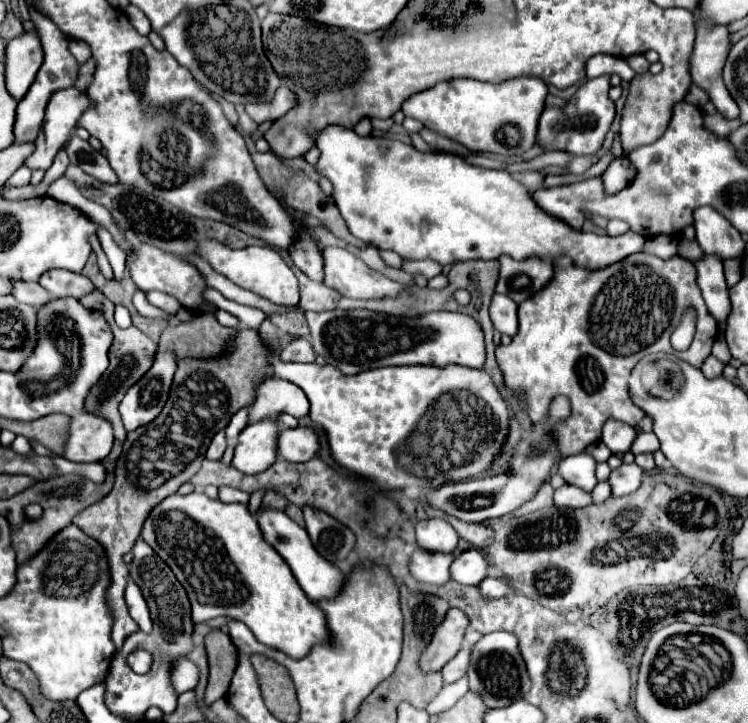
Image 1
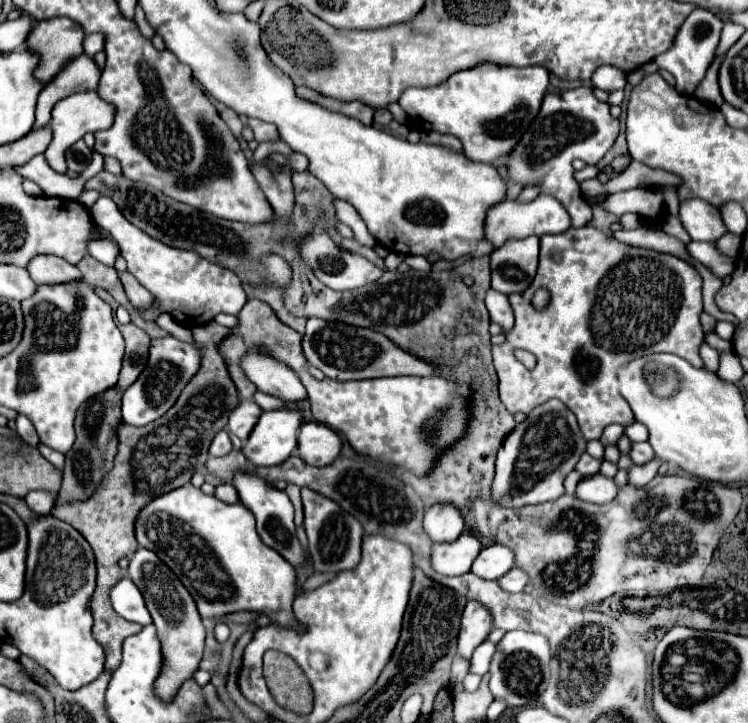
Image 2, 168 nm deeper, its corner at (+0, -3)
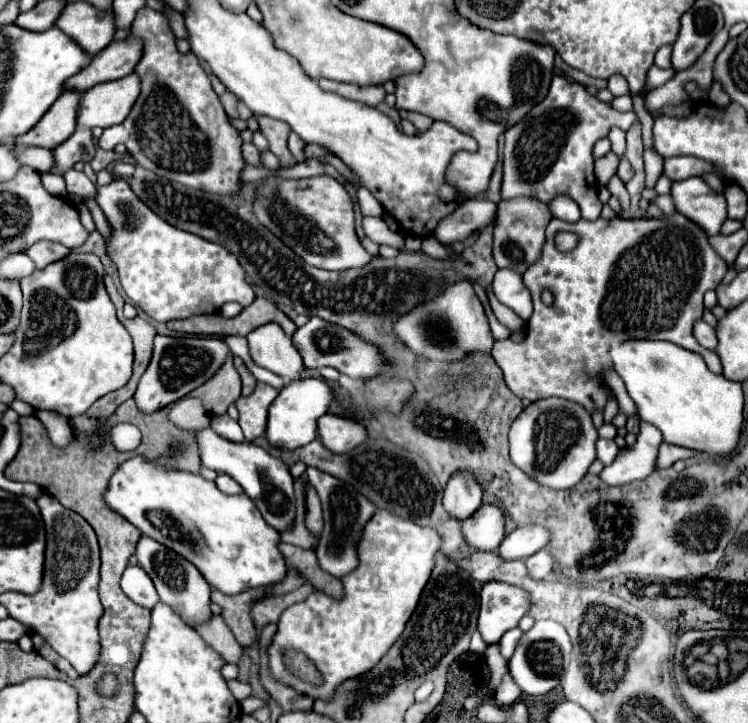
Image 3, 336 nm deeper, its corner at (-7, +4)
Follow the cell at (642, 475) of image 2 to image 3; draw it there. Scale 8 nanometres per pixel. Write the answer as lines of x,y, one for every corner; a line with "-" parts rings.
663,443
663,445
661,445
661,453
659,453
659,457
657,457
657,469
671,467
675,461
679,461
679,459
689,459
689,457
693,457
693,455
695,455
693,449

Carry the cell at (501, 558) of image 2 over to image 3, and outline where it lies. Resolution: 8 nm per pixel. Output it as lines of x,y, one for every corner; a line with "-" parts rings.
525,525
525,527
517,527
513,533
509,533
505,537
505,541
501,543
501,547
497,549
497,553
501,553
501,557
505,557
507,561
527,559
533,553
537,553
539,549
547,547
549,541
551,541
551,531
547,527

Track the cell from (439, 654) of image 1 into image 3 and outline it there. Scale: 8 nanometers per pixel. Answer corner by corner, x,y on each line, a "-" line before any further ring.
489,581
481,591
479,631
487,645
497,643
505,631
517,627
531,607
531,595
503,581

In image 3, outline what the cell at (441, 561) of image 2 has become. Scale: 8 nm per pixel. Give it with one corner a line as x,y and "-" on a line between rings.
481,505
463,521
463,533
473,549
495,551
505,539
505,515
497,505

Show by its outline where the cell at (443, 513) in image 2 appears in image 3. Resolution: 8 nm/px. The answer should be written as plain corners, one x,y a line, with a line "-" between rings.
457,471
445,485
443,505
449,509
449,513
453,513
453,517
459,517
463,521
477,511
481,497
483,489
477,483
475,475
471,471

